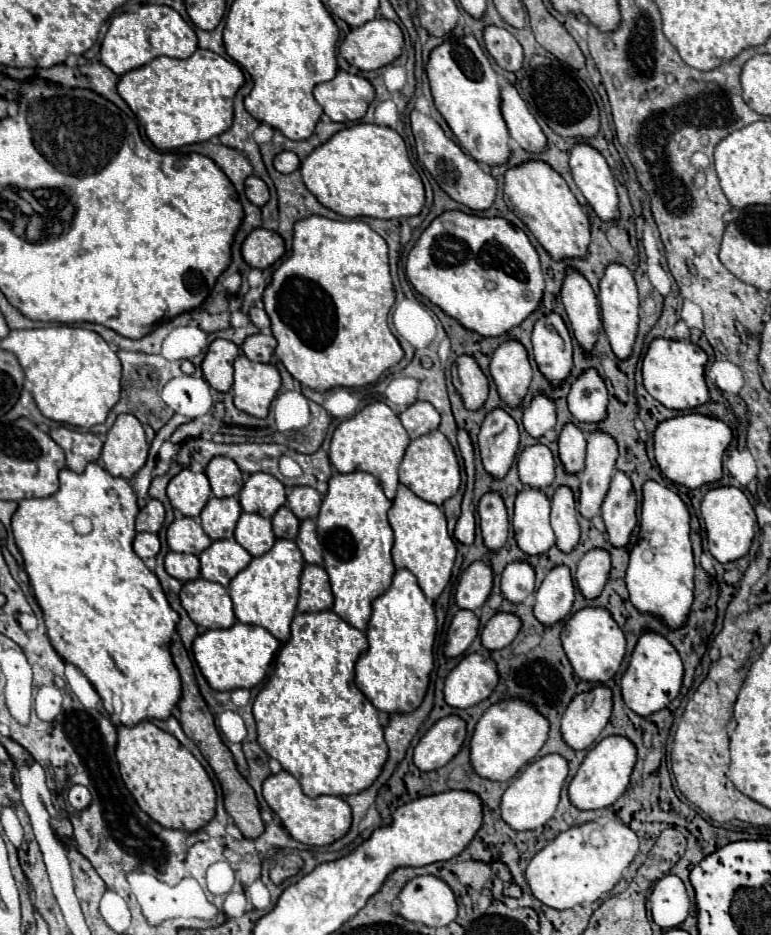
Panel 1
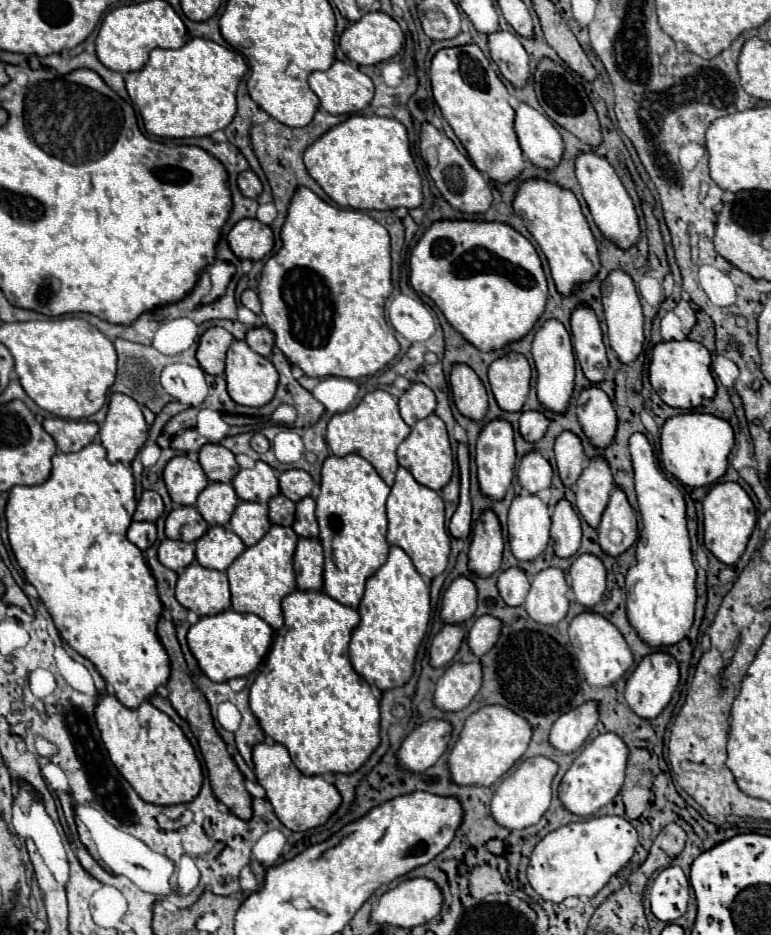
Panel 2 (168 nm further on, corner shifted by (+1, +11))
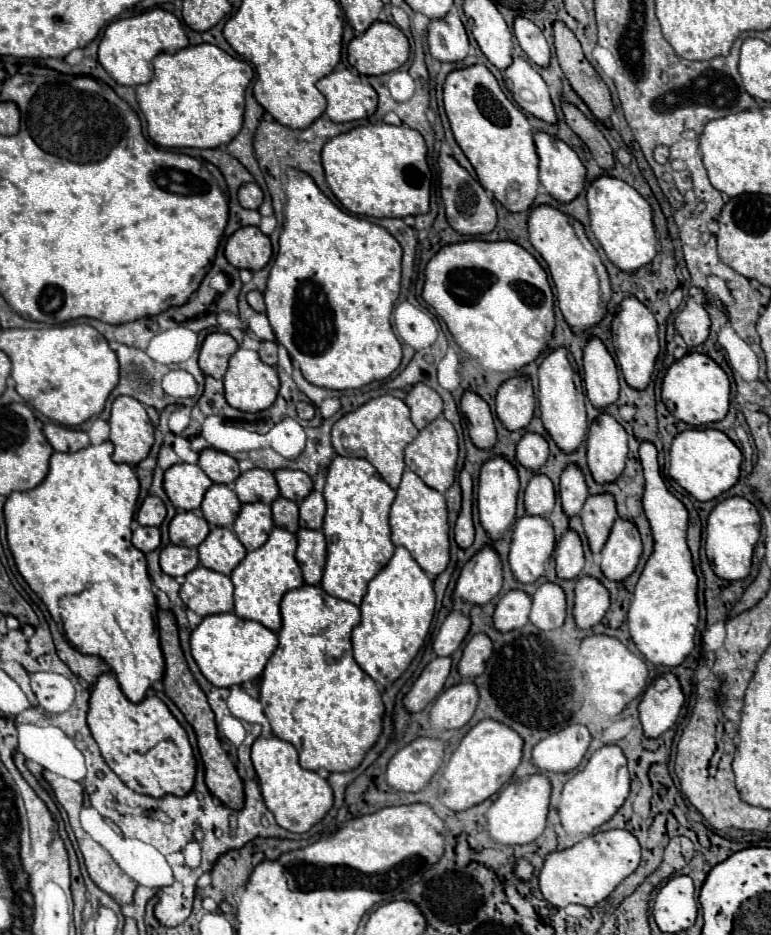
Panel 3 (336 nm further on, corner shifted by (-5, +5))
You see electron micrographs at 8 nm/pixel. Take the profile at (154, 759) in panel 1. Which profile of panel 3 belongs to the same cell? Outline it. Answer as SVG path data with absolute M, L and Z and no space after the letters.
M106 674L90 688L88 726L106 764L110 764L118 778L134 792L152 798L166 794L186 796L192 792L196 758L188 734L160 698L146 696L140 704L132 704L120 690L116 678Z

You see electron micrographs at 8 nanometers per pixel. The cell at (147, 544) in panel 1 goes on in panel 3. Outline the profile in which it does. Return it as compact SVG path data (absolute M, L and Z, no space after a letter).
M138 526L132 534L132 544L142 550L144 554L146 552L152 552L160 546L160 530L158 528L146 528L146 526Z

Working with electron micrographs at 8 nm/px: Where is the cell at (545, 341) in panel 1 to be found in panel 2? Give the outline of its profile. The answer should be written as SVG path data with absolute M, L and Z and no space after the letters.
M558 320L544 322L544 326L536 332L534 342L532 342L532 358L538 372L536 394L538 394L540 404L554 414L564 414L570 406L570 398L574 392L574 362L576 360L574 360L570 334Z

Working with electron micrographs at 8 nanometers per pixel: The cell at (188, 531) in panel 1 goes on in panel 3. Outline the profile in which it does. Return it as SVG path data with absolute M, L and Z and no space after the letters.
M178 512L170 522L170 542L196 548L210 532L210 524L196 512Z

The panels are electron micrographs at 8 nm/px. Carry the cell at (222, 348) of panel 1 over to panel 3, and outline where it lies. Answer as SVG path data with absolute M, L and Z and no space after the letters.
M226 332L206 336L200 350L200 370L212 378L224 378L230 356L238 350L238 342Z

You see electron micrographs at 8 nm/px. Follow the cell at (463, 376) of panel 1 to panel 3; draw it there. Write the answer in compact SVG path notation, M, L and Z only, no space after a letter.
M466 390L460 400L460 410L462 416L466 418L472 442L478 448L492 448L496 442L496 428L494 428L492 410L486 404L486 400L480 394Z

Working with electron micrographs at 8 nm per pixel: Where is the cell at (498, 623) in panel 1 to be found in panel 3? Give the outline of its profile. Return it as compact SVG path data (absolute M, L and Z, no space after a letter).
M474 634L462 654L458 670L464 678L474 678L484 672L486 660L492 656L492 640L486 634Z

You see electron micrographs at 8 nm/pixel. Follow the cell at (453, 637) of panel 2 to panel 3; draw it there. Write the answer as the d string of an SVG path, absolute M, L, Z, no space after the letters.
M436 656L428 666L422 670L420 678L414 682L412 690L404 696L404 706L410 712L420 712L424 706L436 698L436 694L444 688L444 682L450 674L452 658L450 656Z

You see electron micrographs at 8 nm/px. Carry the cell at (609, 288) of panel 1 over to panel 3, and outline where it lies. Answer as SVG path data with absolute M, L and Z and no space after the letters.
M628 296L620 302L620 308L612 320L612 344L616 350L616 360L624 372L626 382L632 388L646 388L654 370L654 362L660 350L658 344L658 326L652 312L634 296Z

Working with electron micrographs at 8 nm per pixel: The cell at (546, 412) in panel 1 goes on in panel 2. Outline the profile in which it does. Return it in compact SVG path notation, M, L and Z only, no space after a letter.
M522 412L520 416L520 434L526 442L538 442L548 428L548 420L540 412Z

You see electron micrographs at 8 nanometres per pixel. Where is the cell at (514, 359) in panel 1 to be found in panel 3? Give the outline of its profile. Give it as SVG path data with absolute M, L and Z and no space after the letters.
M518 374L500 384L496 414L508 430L520 430L530 424L534 414L534 388L530 376Z

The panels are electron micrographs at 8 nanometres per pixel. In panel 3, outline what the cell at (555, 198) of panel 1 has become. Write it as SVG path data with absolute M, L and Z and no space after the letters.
M536 206L528 218L528 234L532 246L542 254L558 290L558 306L576 334L598 324L610 300L610 280L604 264L600 262L598 250L590 244L582 222L570 218L552 206Z

